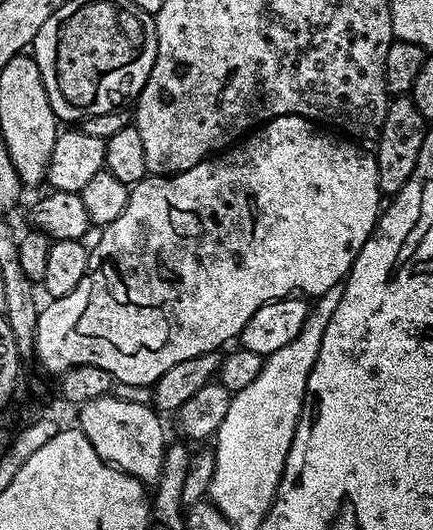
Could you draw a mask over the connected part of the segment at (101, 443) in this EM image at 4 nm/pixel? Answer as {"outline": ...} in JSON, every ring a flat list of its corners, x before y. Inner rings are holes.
{"outline":[[113,393,102,398,88,400,77,407,77,429,88,436,92,448,110,466,131,474,143,484,157,483,162,474,162,461,166,455,168,439,162,431,159,411,145,402,129,402,115,398]]}

